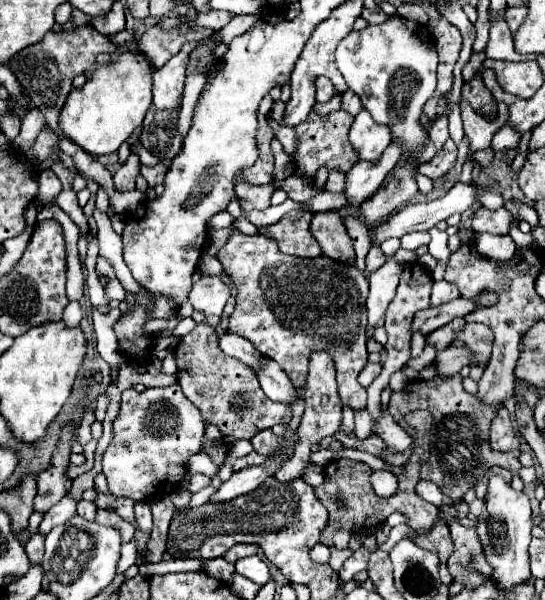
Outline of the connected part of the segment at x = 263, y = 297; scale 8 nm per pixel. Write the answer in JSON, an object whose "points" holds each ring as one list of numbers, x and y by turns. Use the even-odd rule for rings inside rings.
{"points":[[233,232,227,244,217,254,219,262,223,264,223,272,227,272,237,288,235,298,235,312,229,318,229,332,239,334,253,342,253,346,267,358,275,360,291,378,293,386,299,390,305,386,307,378,307,364,309,354,313,350,327,350,331,352,337,364,337,384,341,402,351,406,353,410,361,410,367,404,367,392,357,382,359,372,367,364,367,350,365,350,365,326,367,326,367,294,369,282,367,276,353,264,337,262,325,254,315,258,299,258,281,254,275,240,269,236,245,236,241,232]]}

